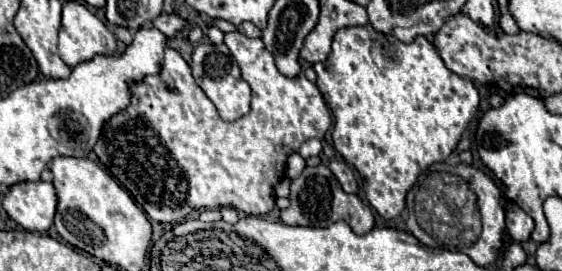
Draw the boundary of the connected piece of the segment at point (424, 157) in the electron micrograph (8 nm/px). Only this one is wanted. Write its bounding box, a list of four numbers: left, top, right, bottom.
[314,25,480,219]

